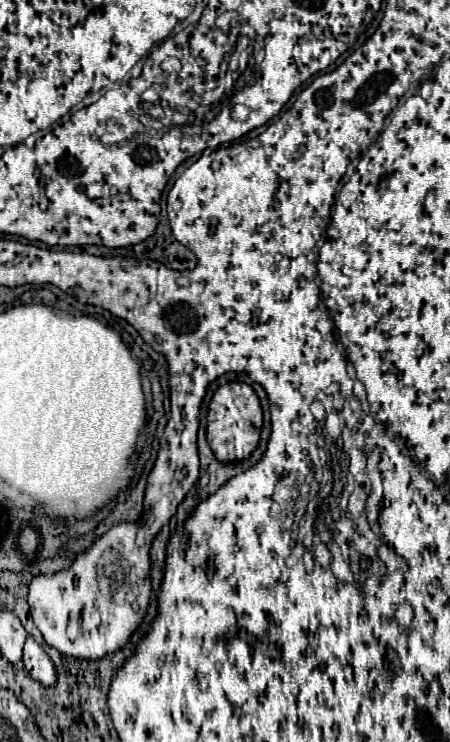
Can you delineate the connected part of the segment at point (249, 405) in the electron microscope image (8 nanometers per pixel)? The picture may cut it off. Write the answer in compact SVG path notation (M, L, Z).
M231 381L221 385L211 403L207 413L207 441L217 459L221 461L241 461L243 457L249 457L249 453L259 443L259 433L263 427L263 411L257 393L247 385L239 381Z

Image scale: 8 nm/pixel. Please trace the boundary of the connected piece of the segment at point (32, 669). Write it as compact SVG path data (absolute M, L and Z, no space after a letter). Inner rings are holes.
M29 635L23 647L23 663L27 673L41 681L45 687L51 687L57 683L57 675L55 675L55 667L51 663L51 659L47 657L47 653L43 651L43 647L39 647L35 643L35 639Z

